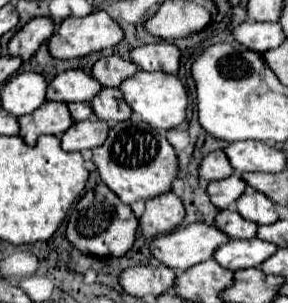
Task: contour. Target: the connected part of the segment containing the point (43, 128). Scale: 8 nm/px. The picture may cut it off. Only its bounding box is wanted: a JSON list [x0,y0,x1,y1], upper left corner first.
[18,102,74,146]

